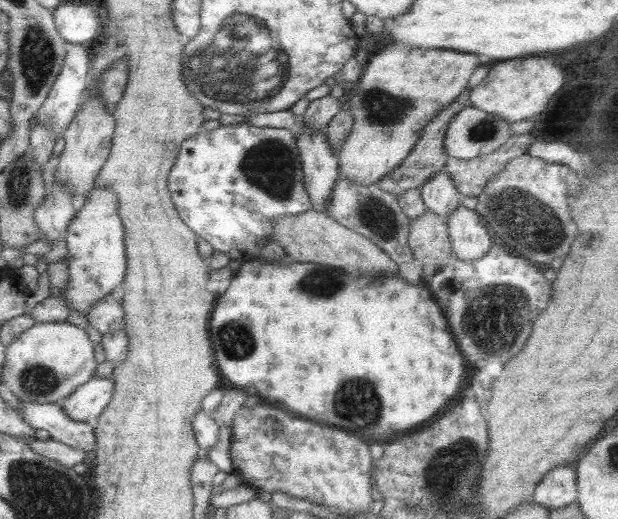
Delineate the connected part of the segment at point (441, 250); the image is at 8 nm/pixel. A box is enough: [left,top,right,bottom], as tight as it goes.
[407,210,453,280]

